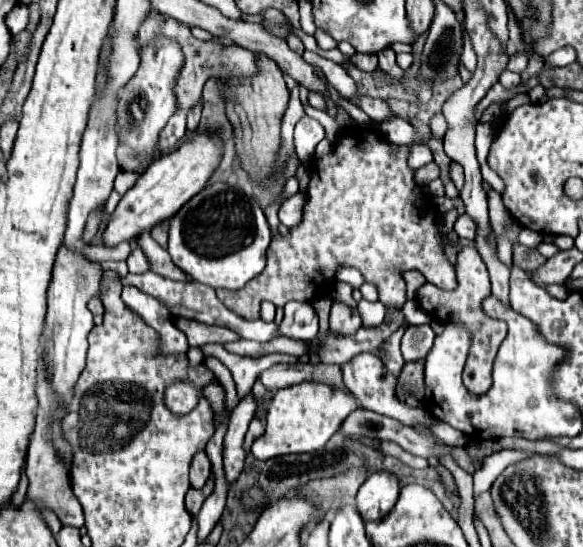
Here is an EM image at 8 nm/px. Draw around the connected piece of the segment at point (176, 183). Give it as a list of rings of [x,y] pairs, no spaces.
[[[194,135],[180,143],[178,149],[172,153],[166,153],[160,157],[160,161],[154,161],[146,173],[140,175],[138,183],[120,199],[114,213],[108,217],[108,225],[102,233],[102,241],[106,247],[116,247],[122,241],[136,243],[136,239],[144,233],[160,225],[162,221],[174,217],[182,205],[188,203],[200,189],[206,187],[206,181],[214,173],[214,169],[220,163],[222,155],[222,143],[218,139],[212,139],[208,135]]]

